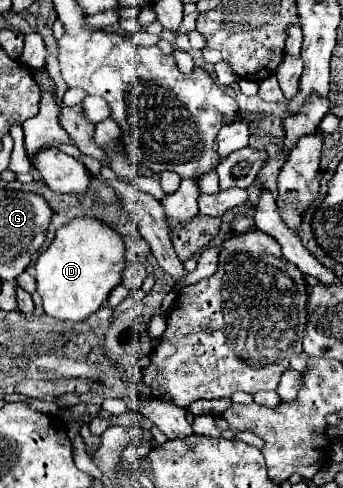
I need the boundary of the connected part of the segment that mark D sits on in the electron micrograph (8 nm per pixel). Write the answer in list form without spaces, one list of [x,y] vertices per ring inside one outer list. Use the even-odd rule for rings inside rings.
[[[76,217],[62,225],[56,231],[54,241],[50,247],[38,257],[36,261],[36,283],[38,283],[38,293],[44,301],[44,313],[62,321],[84,321],[92,313],[96,313],[102,303],[108,299],[110,291],[120,285],[122,281],[122,271],[126,267],[126,253],[128,247],[122,241],[120,233],[110,227],[108,223],[96,219],[96,217]]]

